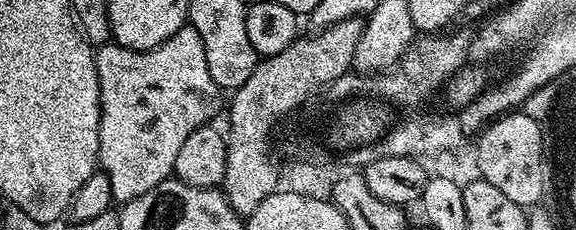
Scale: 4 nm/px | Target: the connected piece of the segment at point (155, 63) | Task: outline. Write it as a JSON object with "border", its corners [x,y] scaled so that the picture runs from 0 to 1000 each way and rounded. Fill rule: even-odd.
{"border":[[[321,104],[295,174],[266,217],[227,217],[217,200],[189,191],[165,222],[167,309],[174,370],[174,552],[170,722],[191,783],[196,865],[214,887],[245,861],[271,817],[276,791],[300,770],[304,696],[316,626],[340,561],[363,543],[382,478],[385,396],[365,330],[358,278],[358,209],[351,209],[351,157],[332,104]]]}

